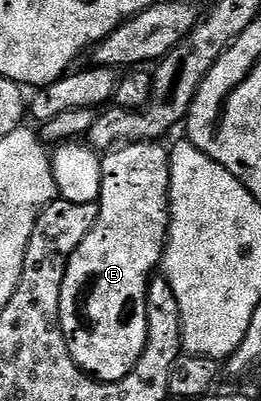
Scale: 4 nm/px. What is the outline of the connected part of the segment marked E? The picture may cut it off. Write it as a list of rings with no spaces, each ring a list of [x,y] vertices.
[[[142,141],[136,145],[127,145],[124,149],[108,152],[102,158],[103,182],[99,192],[99,218],[89,231],[89,235],[79,245],[79,249],[69,259],[65,279],[61,287],[61,303],[59,304],[59,325],[67,340],[67,352],[79,365],[83,372],[94,377],[96,381],[110,383],[125,379],[137,367],[144,351],[147,350],[147,287],[162,266],[163,255],[167,251],[167,229],[171,226],[171,158],[166,144],[154,141]]]

